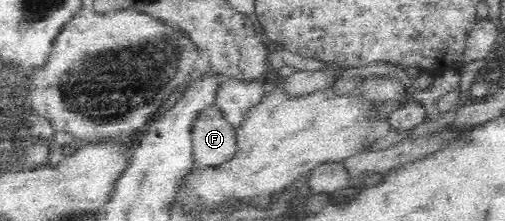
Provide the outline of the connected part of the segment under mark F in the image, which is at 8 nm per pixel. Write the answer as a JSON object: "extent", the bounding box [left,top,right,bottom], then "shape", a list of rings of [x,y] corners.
{"extent":[193,105,237,167],"shape":[[[217,105],[207,107],[195,119],[193,155],[204,167],[219,166],[235,157],[237,132]]]}

